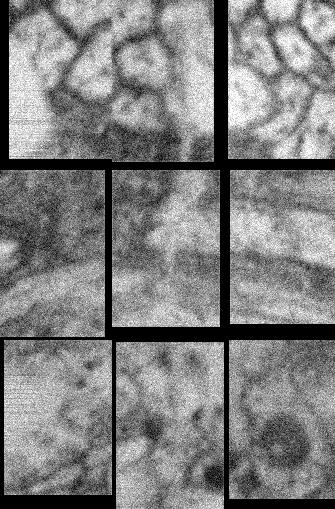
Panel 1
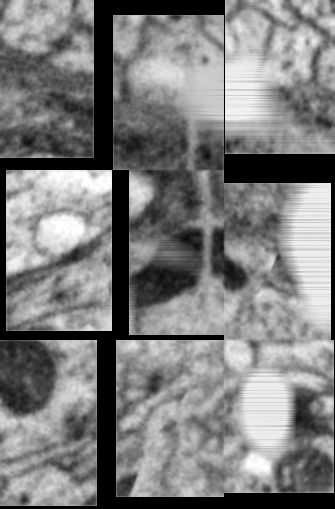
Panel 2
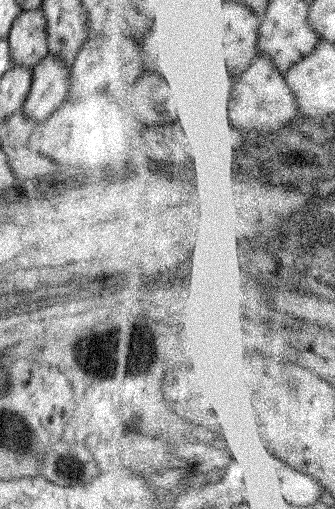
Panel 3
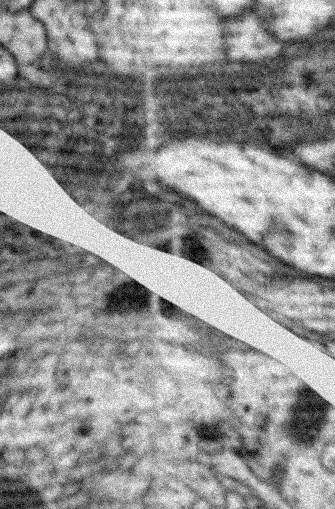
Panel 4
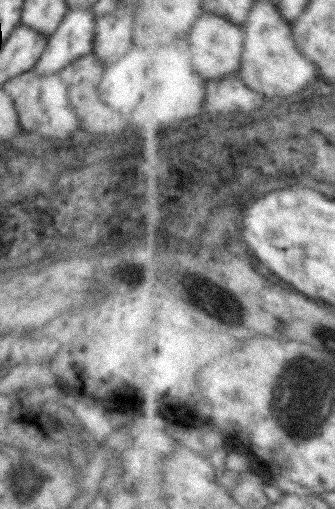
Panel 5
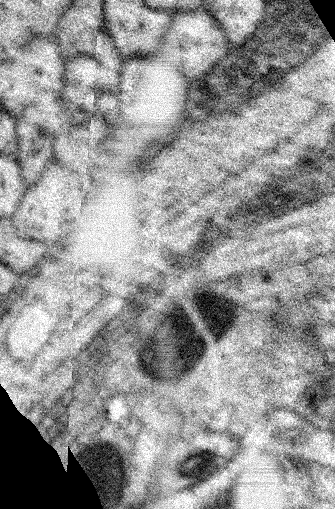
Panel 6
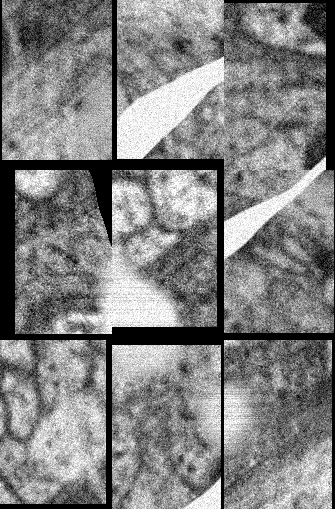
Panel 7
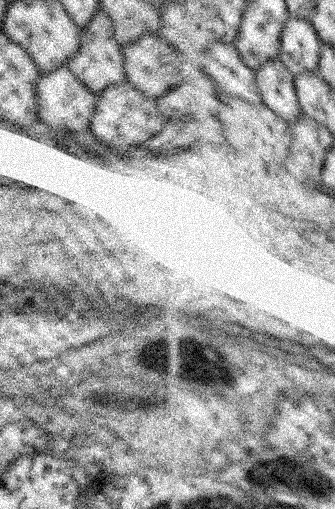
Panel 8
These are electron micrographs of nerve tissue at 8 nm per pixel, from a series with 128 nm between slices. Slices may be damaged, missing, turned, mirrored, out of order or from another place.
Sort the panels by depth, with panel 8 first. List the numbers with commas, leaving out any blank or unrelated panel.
8, 6, 3, 1, 7, 5, 2, 4

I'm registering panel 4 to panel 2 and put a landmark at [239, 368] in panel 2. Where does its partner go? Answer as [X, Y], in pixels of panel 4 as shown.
[92, 390]

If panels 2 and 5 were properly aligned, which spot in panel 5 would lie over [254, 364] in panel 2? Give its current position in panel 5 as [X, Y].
[72, 365]

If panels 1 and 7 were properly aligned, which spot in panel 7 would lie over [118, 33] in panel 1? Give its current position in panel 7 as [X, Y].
[130, 189]

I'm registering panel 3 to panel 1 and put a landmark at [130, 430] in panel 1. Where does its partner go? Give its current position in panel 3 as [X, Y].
[169, 427]

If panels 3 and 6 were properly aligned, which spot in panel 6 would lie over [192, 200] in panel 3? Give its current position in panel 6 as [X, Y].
[170, 172]

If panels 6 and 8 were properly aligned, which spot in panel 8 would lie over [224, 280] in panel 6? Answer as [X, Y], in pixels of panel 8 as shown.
[126, 341]

